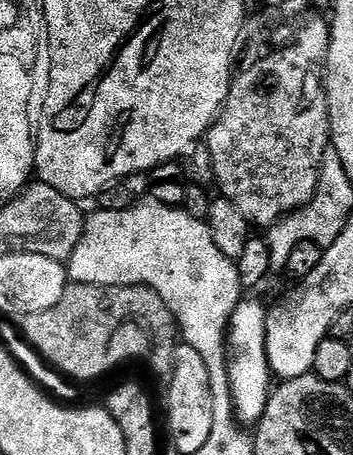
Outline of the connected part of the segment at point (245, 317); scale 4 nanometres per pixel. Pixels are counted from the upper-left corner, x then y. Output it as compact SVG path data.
M241 298L232 314L228 329L226 350L228 352L228 380L232 390L232 405L237 418L243 424L255 425L266 413L269 398L274 390L272 366L268 363L269 308L256 299Z

